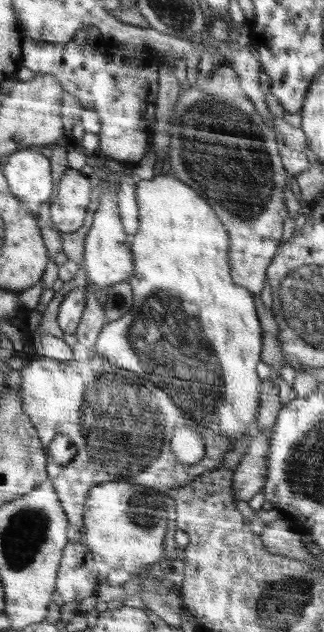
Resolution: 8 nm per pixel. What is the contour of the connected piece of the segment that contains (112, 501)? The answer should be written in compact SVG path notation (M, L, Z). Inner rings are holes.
M124 481L101 483L90 489L84 516L85 522L81 528L84 546L109 568L121 568L138 574L162 558L168 516L164 496L158 489ZM154 528L158 528L156 534L152 534Z

